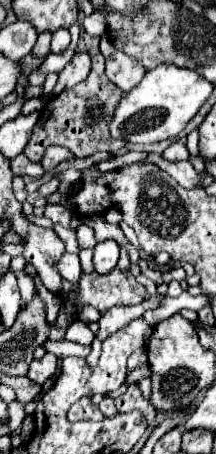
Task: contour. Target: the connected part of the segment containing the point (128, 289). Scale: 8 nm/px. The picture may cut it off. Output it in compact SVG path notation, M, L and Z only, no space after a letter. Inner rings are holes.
M121 247L119 262L116 266L116 268L124 270L119 270L119 272L111 270L111 272L107 272L107 274L95 272L95 268L93 268L93 264L91 264L91 256L93 256L93 250L91 250L91 248L81 250L79 256L81 256L81 268L83 268L81 278L79 278L79 284L77 284L77 288L75 288L71 282L63 280L63 288L59 290L59 298L61 298L61 300L71 300L71 302L77 306L77 310L81 310L83 304L89 304L89 306L97 308L101 314L105 314L109 308L119 306L119 304L129 306L129 304L141 304L141 302L145 300L145 294L147 294L145 286L141 286L141 284L135 280L135 276L131 276L129 270L127 270L129 268L130 258L126 249ZM120 261L127 261L127 264Z

